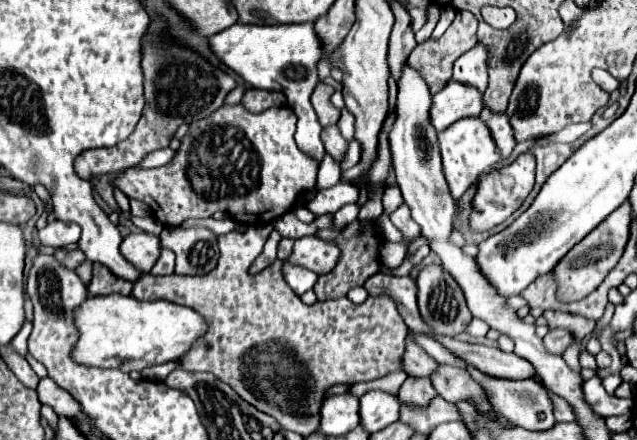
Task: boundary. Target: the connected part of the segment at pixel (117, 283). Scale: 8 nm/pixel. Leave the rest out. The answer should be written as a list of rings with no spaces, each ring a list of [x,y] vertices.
[[[95,262],[93,264],[93,278],[91,278],[87,290],[89,290],[89,294],[111,294],[111,292],[131,294],[131,282],[115,276],[109,268]]]

